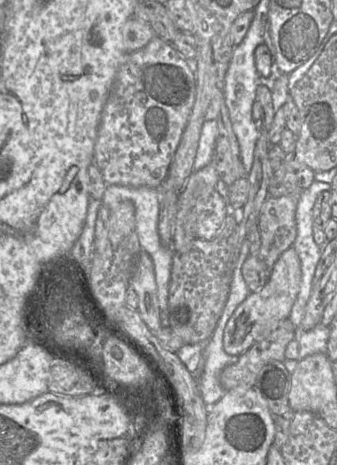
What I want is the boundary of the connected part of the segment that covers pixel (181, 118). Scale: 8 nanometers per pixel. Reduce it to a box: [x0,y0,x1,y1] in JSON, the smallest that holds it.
[93,37,196,188]

